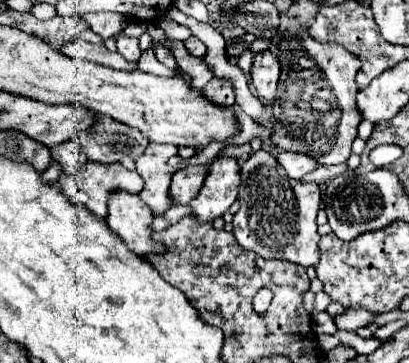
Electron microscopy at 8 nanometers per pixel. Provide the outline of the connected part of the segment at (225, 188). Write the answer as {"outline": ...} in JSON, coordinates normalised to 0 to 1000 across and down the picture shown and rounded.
{"outline":[[[535,435],[516,452],[491,529],[467,551],[462,573],[482,617],[540,601],[579,551],[584,452],[575,435]]]}

